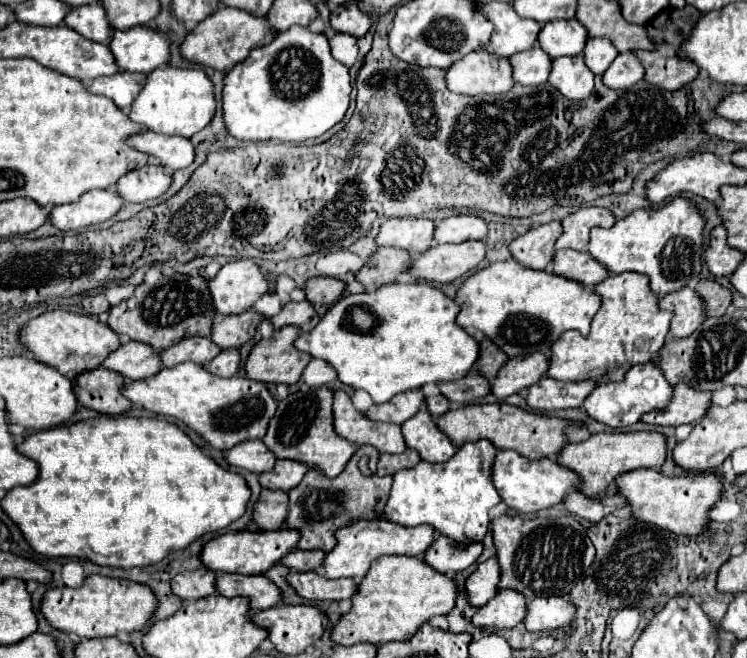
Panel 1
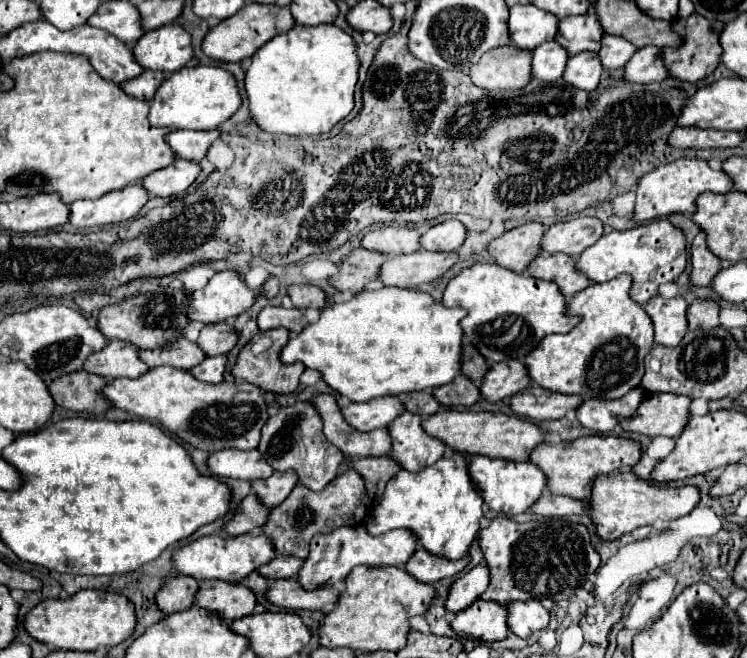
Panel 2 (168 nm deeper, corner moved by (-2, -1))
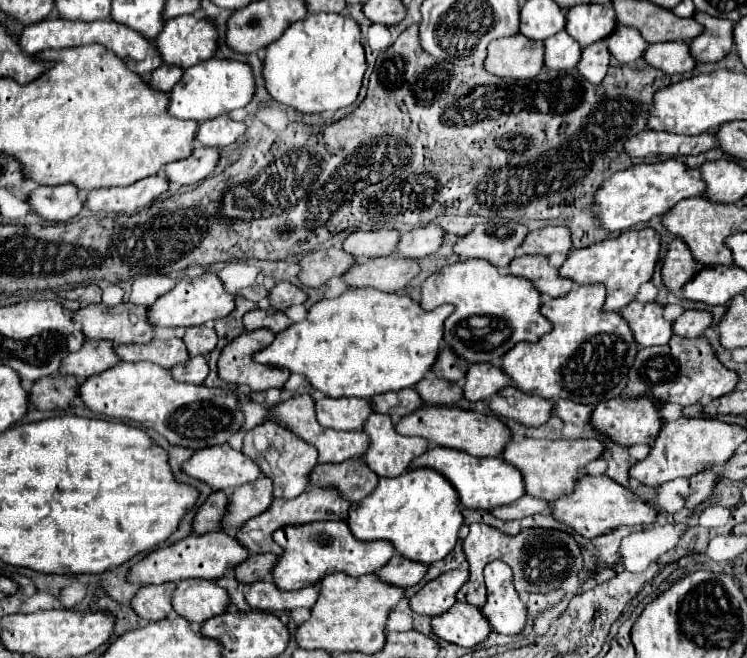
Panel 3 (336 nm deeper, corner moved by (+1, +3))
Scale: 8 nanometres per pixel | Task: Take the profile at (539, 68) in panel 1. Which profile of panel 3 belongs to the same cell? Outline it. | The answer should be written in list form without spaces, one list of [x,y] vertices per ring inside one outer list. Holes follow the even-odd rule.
[[[563,29],[545,41],[545,65],[549,69],[573,69],[581,59],[581,45]]]

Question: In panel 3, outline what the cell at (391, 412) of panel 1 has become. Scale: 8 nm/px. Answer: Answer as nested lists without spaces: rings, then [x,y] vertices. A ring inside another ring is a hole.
[[[325,397],[315,401],[317,421],[329,429],[343,429],[343,431],[361,431],[365,419],[373,413],[371,403],[365,399],[333,399]]]

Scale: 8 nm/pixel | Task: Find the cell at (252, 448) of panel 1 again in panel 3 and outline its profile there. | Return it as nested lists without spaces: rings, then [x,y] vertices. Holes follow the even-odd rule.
[[[227,443],[195,451],[193,457],[181,465],[181,471],[207,483],[213,491],[231,491],[239,485],[253,483],[261,475],[261,469],[257,469],[249,457]]]

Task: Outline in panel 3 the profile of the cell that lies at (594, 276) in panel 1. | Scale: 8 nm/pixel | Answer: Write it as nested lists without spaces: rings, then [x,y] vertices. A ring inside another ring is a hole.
[[[521,255],[515,257],[509,265],[509,273],[517,277],[525,277],[533,283],[535,289],[539,289],[541,295],[549,297],[561,297],[573,289],[573,281],[559,277],[557,269],[547,263],[547,257],[543,255]]]

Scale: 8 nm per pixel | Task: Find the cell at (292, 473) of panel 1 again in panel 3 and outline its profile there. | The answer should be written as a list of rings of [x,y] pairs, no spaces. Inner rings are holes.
[[[261,475],[255,483],[237,487],[229,495],[227,513],[221,519],[221,531],[237,529],[247,519],[261,515],[263,509],[267,509],[273,501],[271,491],[273,491],[273,483],[269,483],[269,479],[265,475]]]

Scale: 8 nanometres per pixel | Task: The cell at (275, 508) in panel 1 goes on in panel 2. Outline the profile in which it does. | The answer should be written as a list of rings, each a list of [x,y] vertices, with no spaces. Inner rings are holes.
[[[250,493],[238,507],[232,521],[226,523],[226,531],[230,535],[244,535],[244,533],[260,533],[264,527],[264,521],[268,521],[270,509],[254,495]]]

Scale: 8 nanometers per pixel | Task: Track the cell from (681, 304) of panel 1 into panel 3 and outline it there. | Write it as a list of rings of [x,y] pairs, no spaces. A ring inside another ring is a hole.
[[[631,301],[619,313],[629,323],[633,337],[641,347],[665,345],[673,335],[671,323],[663,319],[663,307],[657,303]]]

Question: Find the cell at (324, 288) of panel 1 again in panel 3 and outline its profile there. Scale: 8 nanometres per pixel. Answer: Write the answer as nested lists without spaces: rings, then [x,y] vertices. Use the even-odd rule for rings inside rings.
[[[279,281],[269,291],[269,303],[277,311],[285,311],[287,307],[291,307],[295,303],[305,303],[305,299],[307,299],[307,295],[297,285],[287,283],[287,281]]]

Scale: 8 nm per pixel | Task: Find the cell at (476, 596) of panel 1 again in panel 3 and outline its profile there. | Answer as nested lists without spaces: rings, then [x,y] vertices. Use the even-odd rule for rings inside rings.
[[[453,569],[453,571],[439,575],[437,579],[425,583],[409,599],[411,609],[415,613],[429,615],[429,617],[445,613],[455,603],[455,593],[467,581],[467,577],[469,577],[467,569]]]

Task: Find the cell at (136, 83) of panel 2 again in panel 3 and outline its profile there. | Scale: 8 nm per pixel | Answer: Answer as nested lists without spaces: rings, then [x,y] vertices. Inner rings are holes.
[[[161,65],[159,69],[155,69],[151,73],[149,85],[157,91],[165,91],[169,93],[169,89],[173,89],[173,85],[177,85],[177,81],[181,81],[183,77],[183,69],[175,67],[175,65]]]

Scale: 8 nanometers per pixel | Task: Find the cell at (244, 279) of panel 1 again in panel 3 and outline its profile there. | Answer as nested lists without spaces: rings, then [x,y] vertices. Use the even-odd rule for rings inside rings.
[[[201,273],[195,277],[183,277],[169,293],[161,295],[147,307],[147,321],[153,327],[195,327],[221,317],[227,317],[235,307],[235,297],[223,289],[223,283],[215,273]]]

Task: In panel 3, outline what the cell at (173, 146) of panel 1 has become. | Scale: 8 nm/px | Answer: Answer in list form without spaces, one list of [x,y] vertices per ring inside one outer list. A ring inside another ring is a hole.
[[[221,115],[221,117],[205,121],[199,127],[195,139],[205,147],[223,149],[223,147],[235,143],[243,133],[245,133],[243,121],[233,121],[229,115]]]

